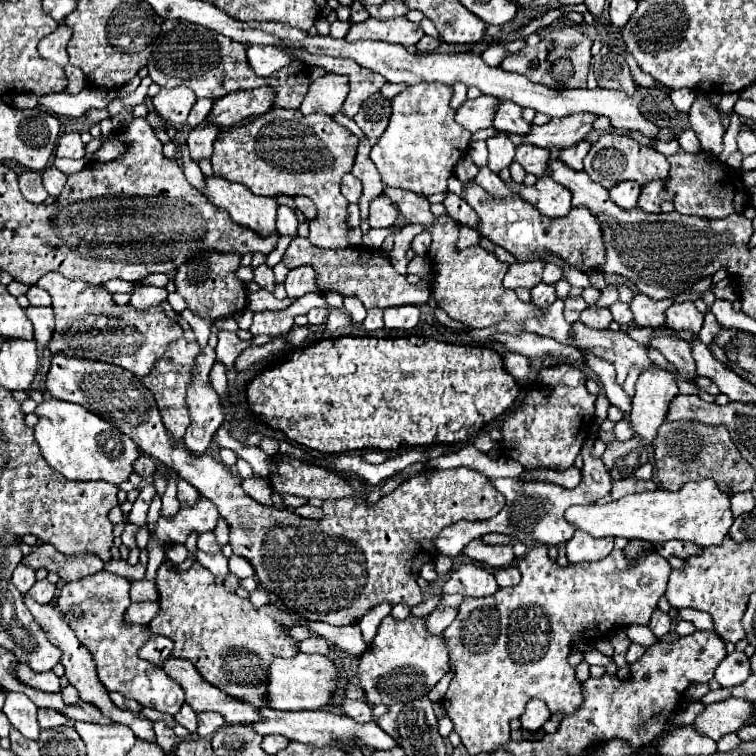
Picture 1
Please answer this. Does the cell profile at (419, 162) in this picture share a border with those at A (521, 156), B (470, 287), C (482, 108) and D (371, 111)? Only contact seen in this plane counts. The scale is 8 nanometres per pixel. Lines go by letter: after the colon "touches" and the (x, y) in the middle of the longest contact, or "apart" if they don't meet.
A: apart
B: touches (405, 190)
C: touches (460, 124)
D: touches (387, 124)

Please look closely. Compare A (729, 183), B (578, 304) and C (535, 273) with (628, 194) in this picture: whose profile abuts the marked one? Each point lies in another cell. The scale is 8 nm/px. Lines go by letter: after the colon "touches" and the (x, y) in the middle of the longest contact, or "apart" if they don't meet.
A: touches (638, 195)
B: apart
C: apart

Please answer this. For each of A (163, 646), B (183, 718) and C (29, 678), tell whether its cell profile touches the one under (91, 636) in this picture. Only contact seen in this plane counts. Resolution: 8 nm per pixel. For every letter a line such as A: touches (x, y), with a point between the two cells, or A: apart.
A: touches (145, 658)
B: touches (178, 709)
C: apart

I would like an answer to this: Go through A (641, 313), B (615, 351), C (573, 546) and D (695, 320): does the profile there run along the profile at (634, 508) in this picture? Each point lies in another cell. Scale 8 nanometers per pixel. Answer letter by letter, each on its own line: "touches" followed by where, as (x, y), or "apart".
A: apart
B: apart
C: touches (592, 535)
D: apart

